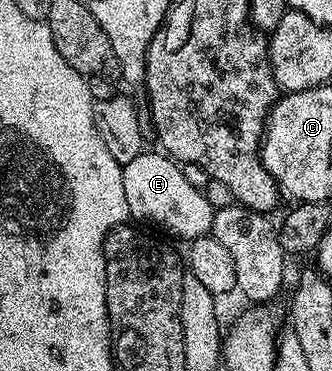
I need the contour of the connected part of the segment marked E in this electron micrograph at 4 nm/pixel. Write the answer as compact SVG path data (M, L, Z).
M145 149L133 157L133 161L123 164L121 182L125 184L125 205L129 205L130 218L147 218L149 222L164 227L169 234L184 241L208 234L213 225L215 207L199 187L197 189L191 184L190 177L183 172L186 170L176 160L166 153L155 151Z

